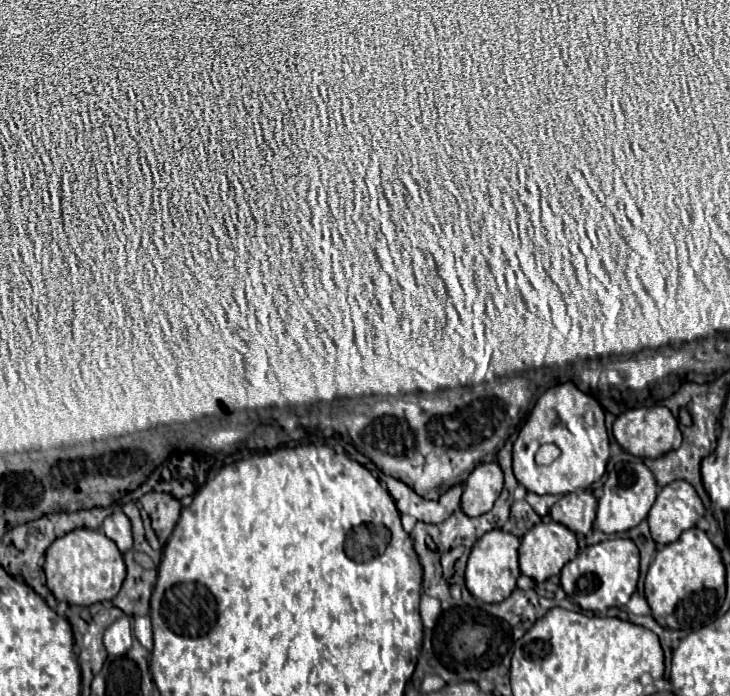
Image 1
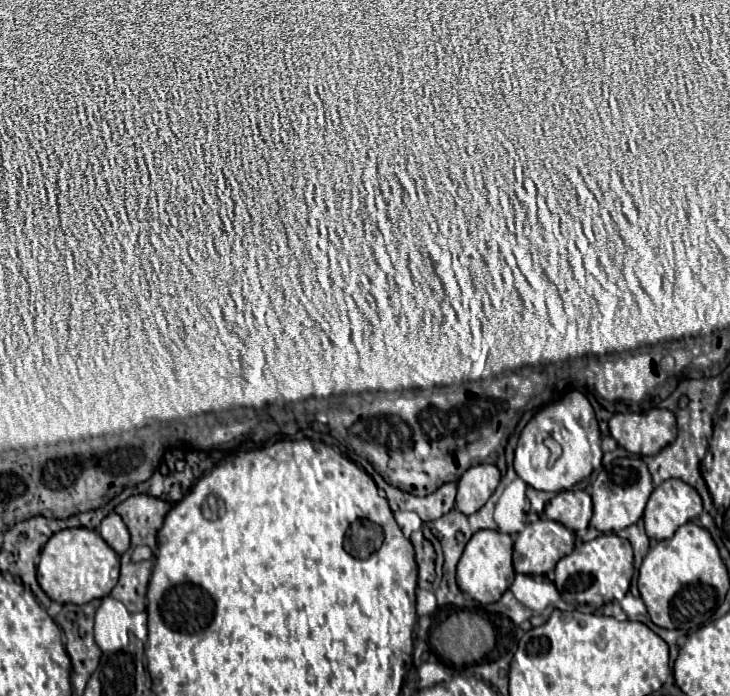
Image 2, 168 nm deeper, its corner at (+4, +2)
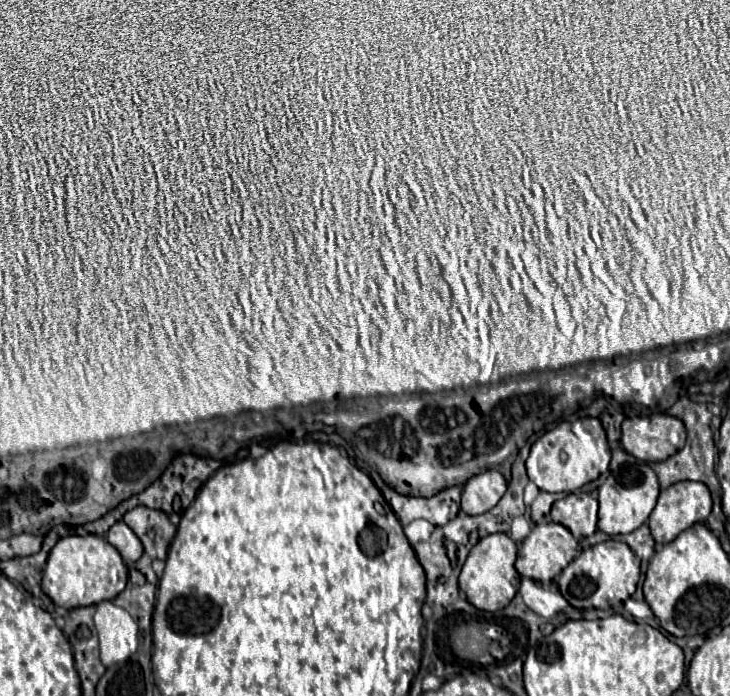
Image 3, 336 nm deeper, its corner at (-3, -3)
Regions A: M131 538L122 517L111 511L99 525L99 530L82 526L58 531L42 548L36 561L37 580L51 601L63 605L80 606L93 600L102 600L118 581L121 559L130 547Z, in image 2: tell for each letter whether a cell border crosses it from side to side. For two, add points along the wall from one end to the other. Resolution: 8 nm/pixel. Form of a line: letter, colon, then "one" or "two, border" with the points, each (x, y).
A: two, border (99, 530), (101, 538), (118, 556)

